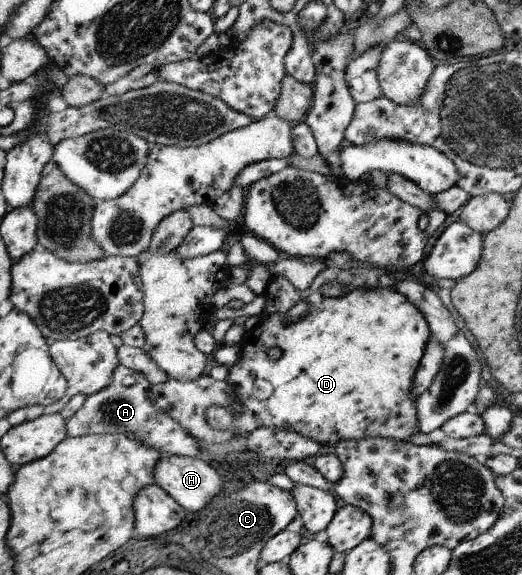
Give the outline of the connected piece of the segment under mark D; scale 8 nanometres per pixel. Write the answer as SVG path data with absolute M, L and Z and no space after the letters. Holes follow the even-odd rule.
M327 267L314 279L313 285L298 291L288 279L280 275L271 277L262 293L266 303L259 316L259 324L246 332L239 342L242 349L240 361L230 367L227 375L227 383L232 385L240 399L242 413L234 413L230 407L210 407L206 411L208 423L214 429L230 429L233 435L250 434L258 427L276 427L330 447L338 441L368 438L406 440L419 433L416 417L418 396L412 393L412 383L431 339L430 327L415 303L392 289L396 280L390 274L379 267L347 269L345 273L340 268ZM343 280L347 291L340 297L326 297L320 291L328 281L337 283ZM302 299L308 303L306 317L296 323L288 323L286 313ZM272 347L282 351L280 359L272 359L268 355L268 349Z

